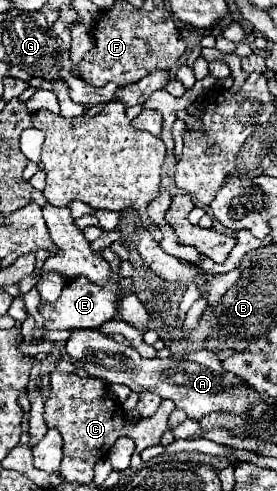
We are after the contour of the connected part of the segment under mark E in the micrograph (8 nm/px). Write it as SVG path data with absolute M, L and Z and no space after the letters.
M79 276L71 282L61 292L61 298L55 304L43 306L39 312L45 318L43 330L79 330L79 328L99 328L107 320L111 320L117 314L119 298L123 298L123 286L95 286L87 278Z

